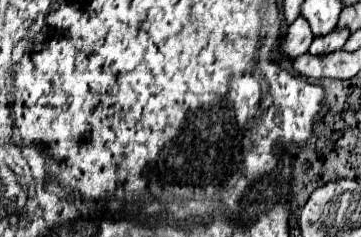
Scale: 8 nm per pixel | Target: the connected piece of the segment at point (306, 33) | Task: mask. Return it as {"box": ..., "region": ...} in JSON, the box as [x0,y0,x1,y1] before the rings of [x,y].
{"box":[280,17,314,59],"region":[[[298,17],[286,31],[286,35],[280,41],[280,53],[286,55],[288,59],[296,59],[300,55],[304,55],[312,43],[314,35],[310,31],[310,25],[306,23],[306,19]]]}

